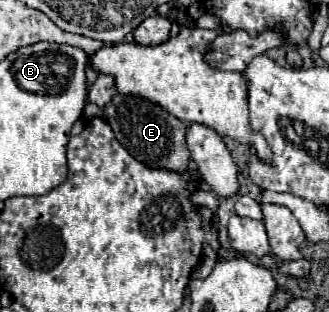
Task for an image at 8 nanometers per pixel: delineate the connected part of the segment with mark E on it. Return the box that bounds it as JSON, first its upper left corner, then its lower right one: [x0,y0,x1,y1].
[103,94,189,174]

